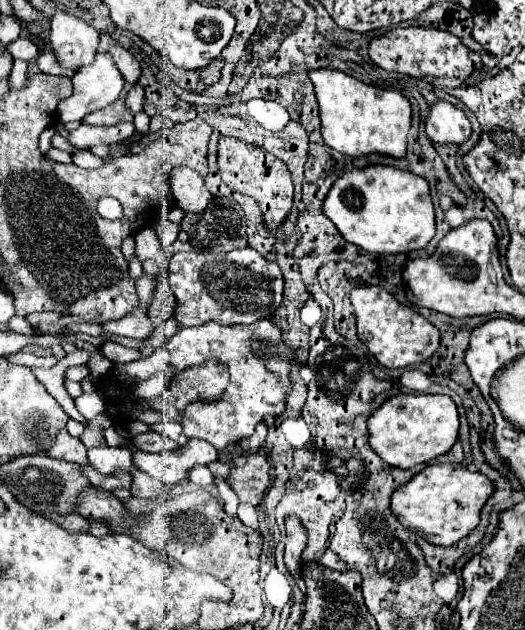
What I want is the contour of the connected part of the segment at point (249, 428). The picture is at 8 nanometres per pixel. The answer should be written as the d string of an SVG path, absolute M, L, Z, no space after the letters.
M262 319L252 325L220 327L216 323L206 323L200 327L180 329L170 337L164 349L172 355L172 375L178 375L188 367L202 365L208 359L224 363L230 373L230 385L218 399L186 405L182 415L182 429L186 437L204 439L216 447L216 451L224 451L228 445L248 439L256 425L268 415L278 417L284 413L286 395L292 391L290 361L294 359L294 351L282 341L282 331L270 319Z

